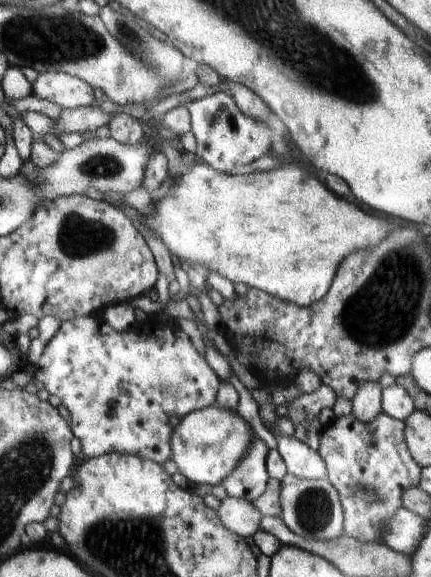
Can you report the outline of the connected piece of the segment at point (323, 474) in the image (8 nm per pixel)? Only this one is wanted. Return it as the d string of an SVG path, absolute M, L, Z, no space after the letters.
M274 434L278 448L275 450L280 454L288 474L305 480L321 480L328 478L328 470L324 460L320 458L317 451L312 450L308 444L280 434Z

